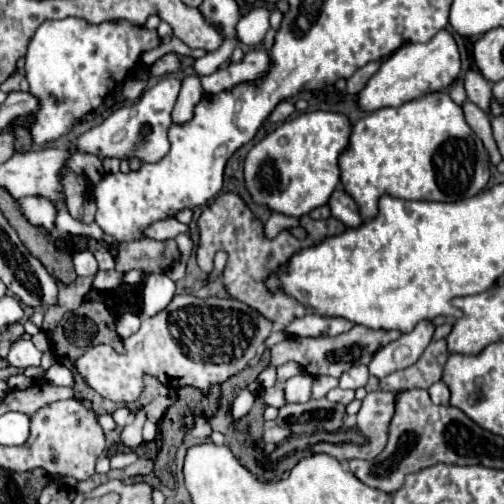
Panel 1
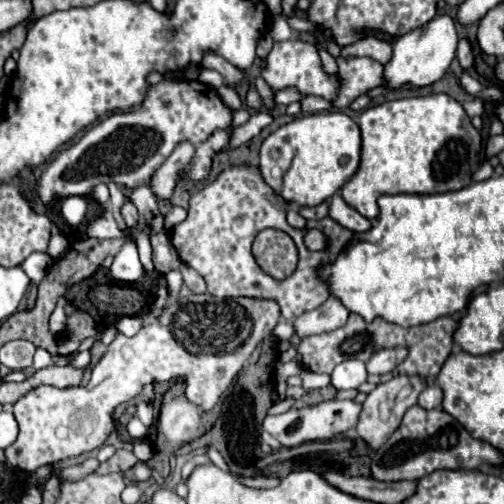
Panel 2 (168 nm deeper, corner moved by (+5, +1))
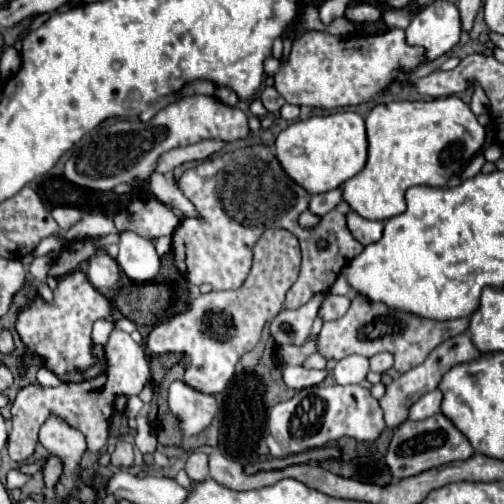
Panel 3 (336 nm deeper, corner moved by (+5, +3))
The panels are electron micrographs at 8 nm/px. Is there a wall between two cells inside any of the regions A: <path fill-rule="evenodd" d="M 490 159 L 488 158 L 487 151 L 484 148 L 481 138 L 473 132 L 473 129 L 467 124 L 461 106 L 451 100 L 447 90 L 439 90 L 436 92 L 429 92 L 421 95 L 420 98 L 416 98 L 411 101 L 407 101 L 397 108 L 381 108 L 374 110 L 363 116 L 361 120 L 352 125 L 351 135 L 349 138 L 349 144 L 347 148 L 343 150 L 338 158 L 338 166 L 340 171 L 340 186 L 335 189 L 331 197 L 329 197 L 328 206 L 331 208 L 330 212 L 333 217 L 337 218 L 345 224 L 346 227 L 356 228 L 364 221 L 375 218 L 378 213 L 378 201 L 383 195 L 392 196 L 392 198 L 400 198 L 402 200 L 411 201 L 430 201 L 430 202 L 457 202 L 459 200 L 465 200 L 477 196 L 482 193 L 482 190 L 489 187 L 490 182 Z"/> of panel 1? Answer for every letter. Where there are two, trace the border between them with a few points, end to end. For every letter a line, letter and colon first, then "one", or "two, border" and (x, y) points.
A: two, border (341, 185), (353, 200), (359, 215), (364, 220)

